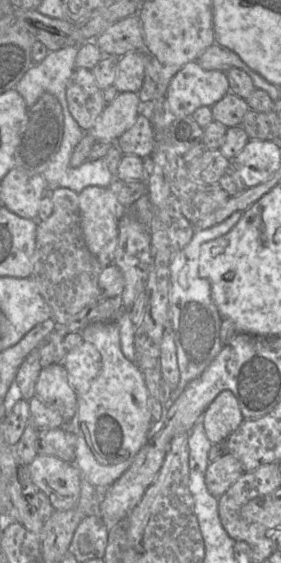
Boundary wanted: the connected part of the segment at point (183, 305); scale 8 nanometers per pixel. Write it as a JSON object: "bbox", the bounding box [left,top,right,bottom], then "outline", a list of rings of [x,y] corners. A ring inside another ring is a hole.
{"bbox":[169,211,242,401],"outline":[[[241,211],[234,212],[213,227],[195,231],[190,242],[182,250],[174,252],[170,260],[169,305],[179,368],[179,383],[171,391],[170,401],[176,400],[188,383],[198,378],[222,349],[219,338],[222,317],[213,302],[209,281],[199,276],[200,247],[227,234],[242,215]]]}

